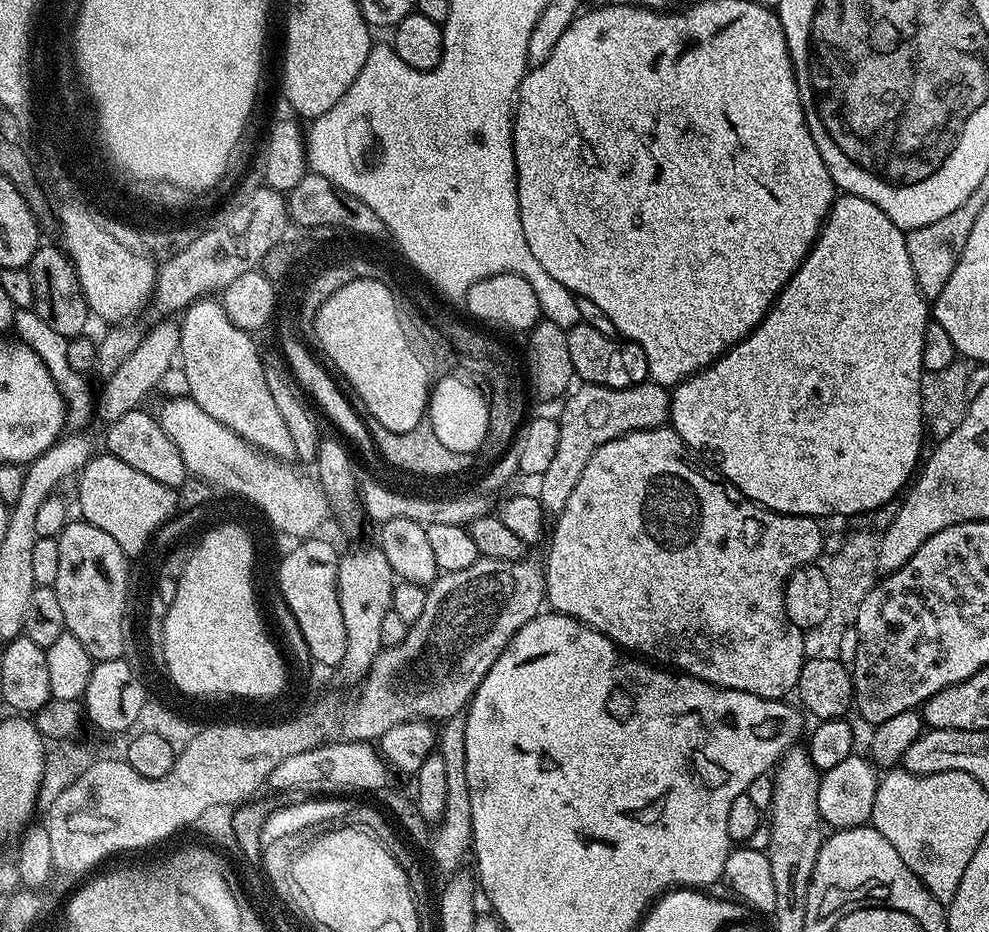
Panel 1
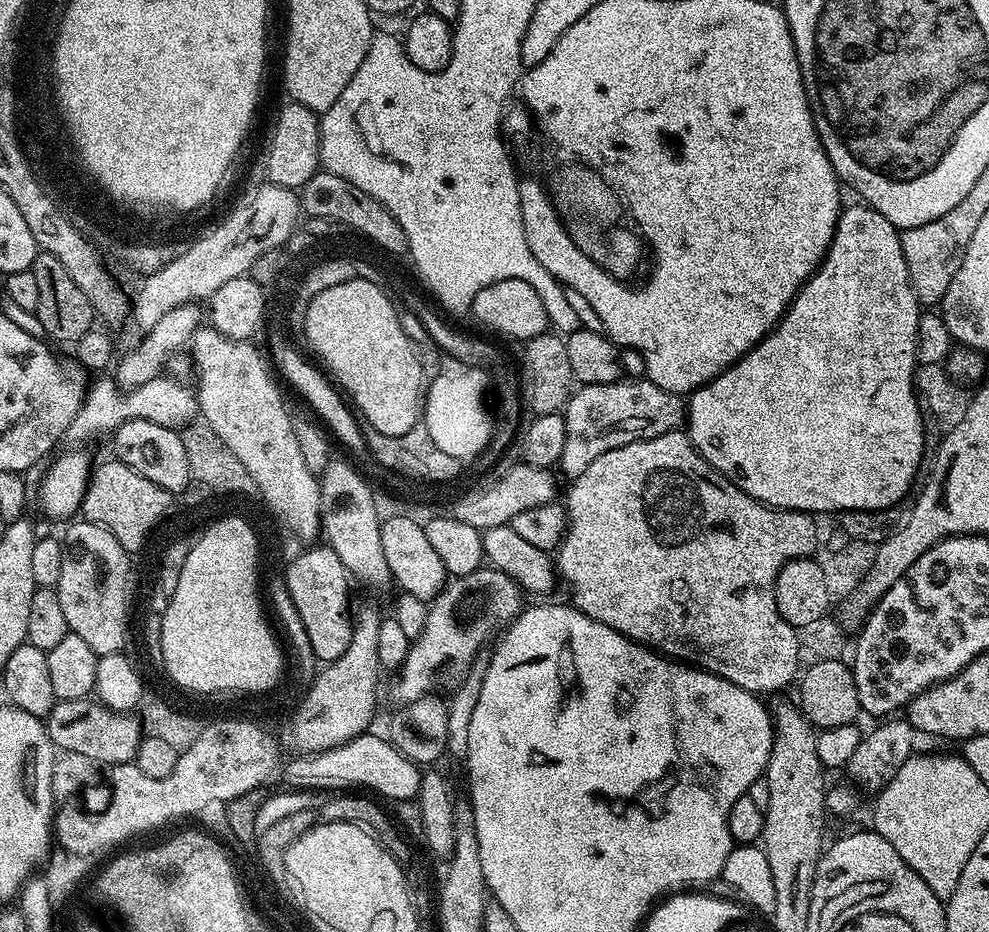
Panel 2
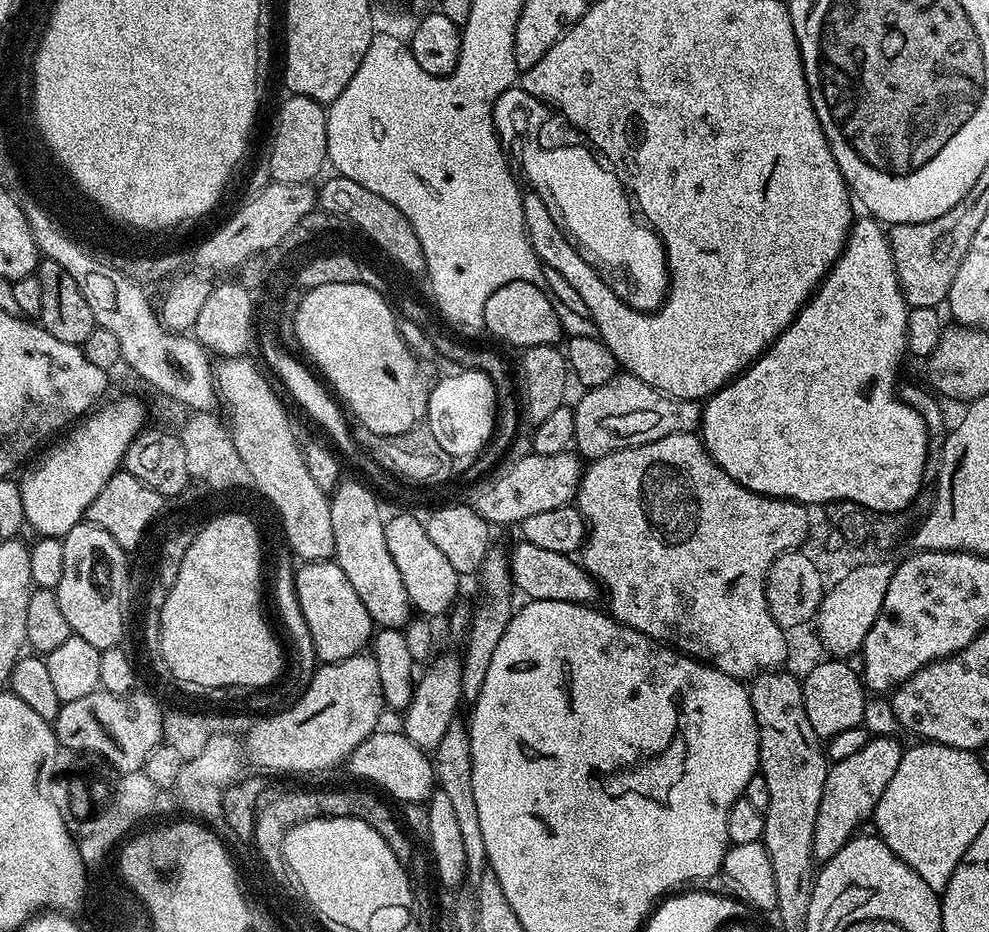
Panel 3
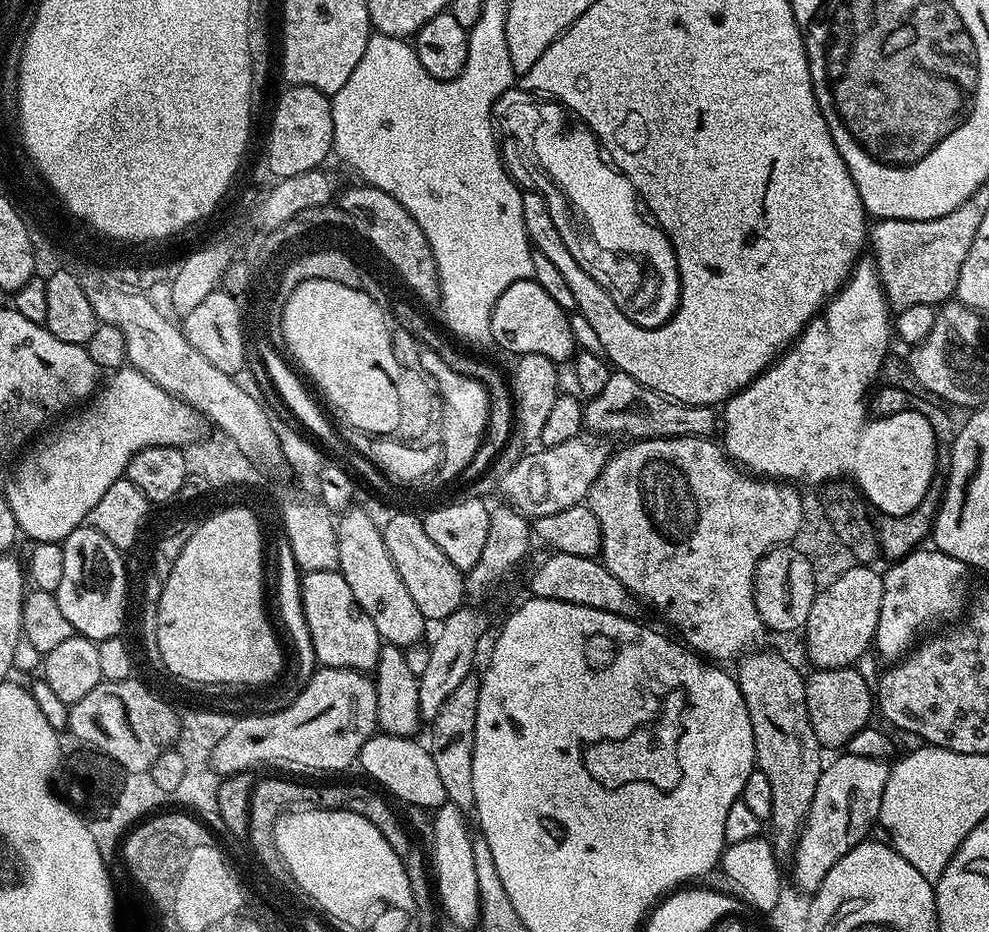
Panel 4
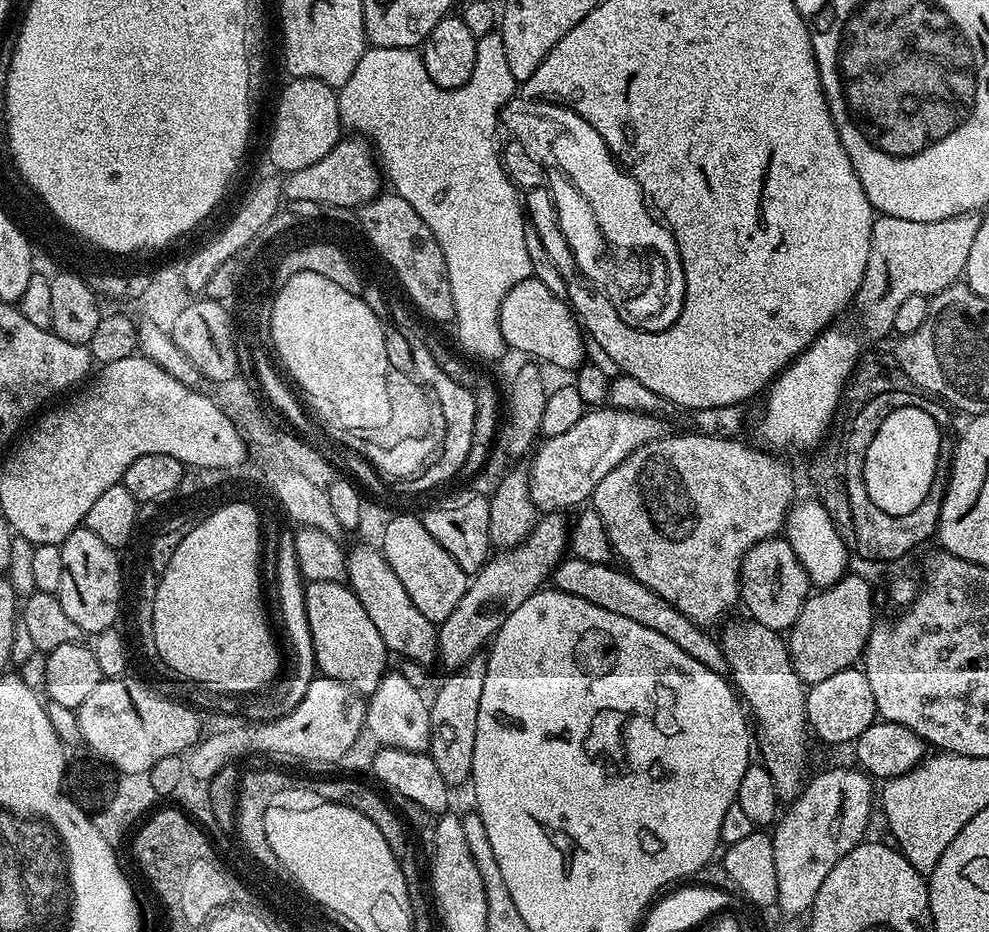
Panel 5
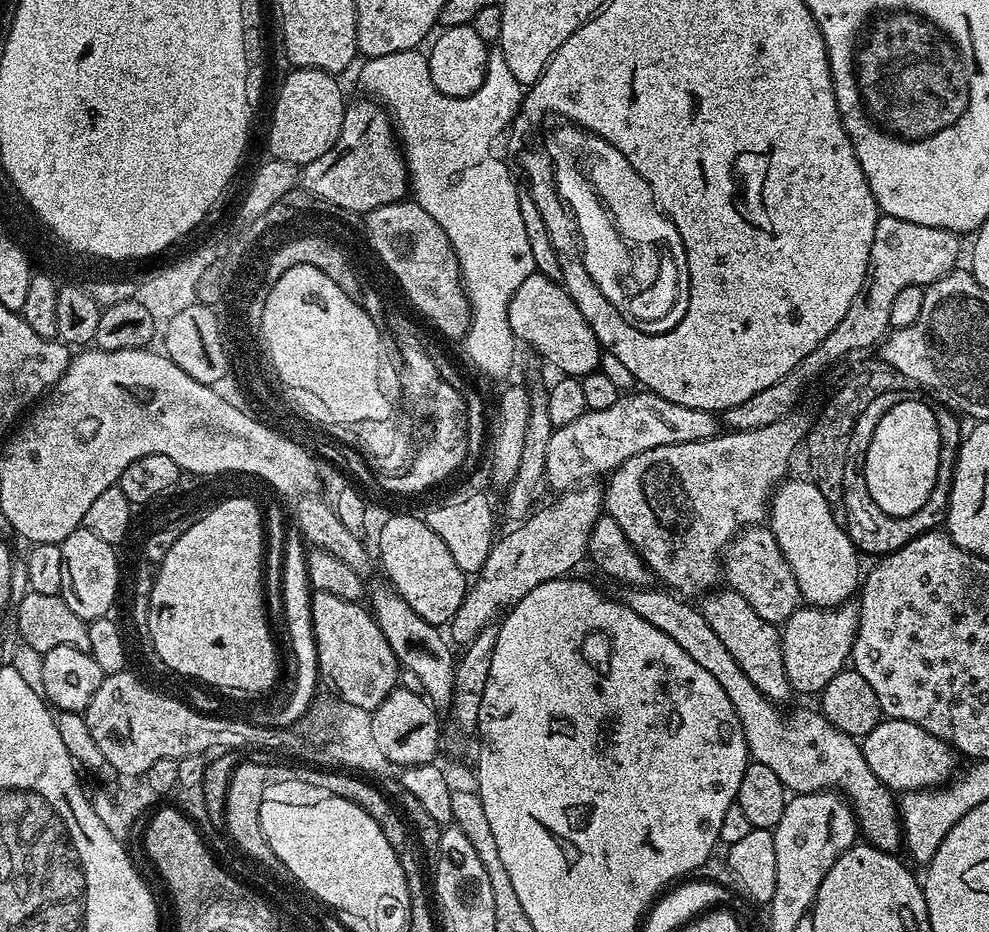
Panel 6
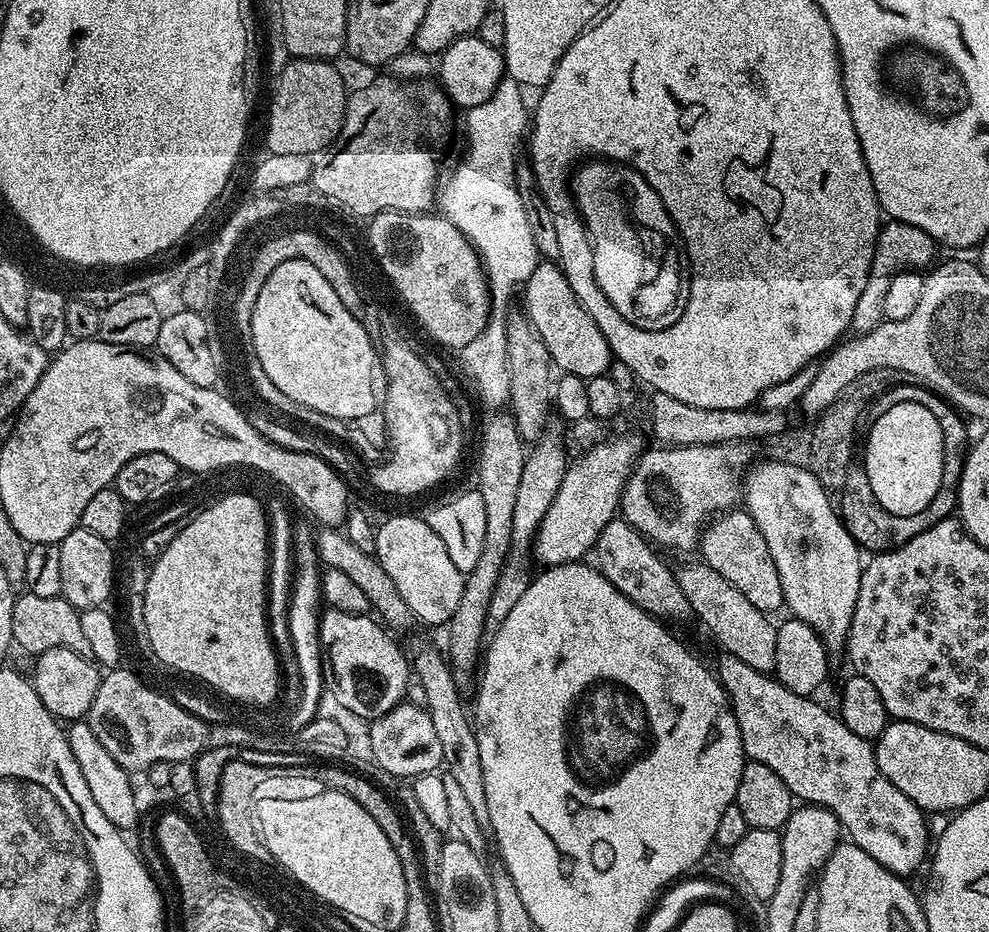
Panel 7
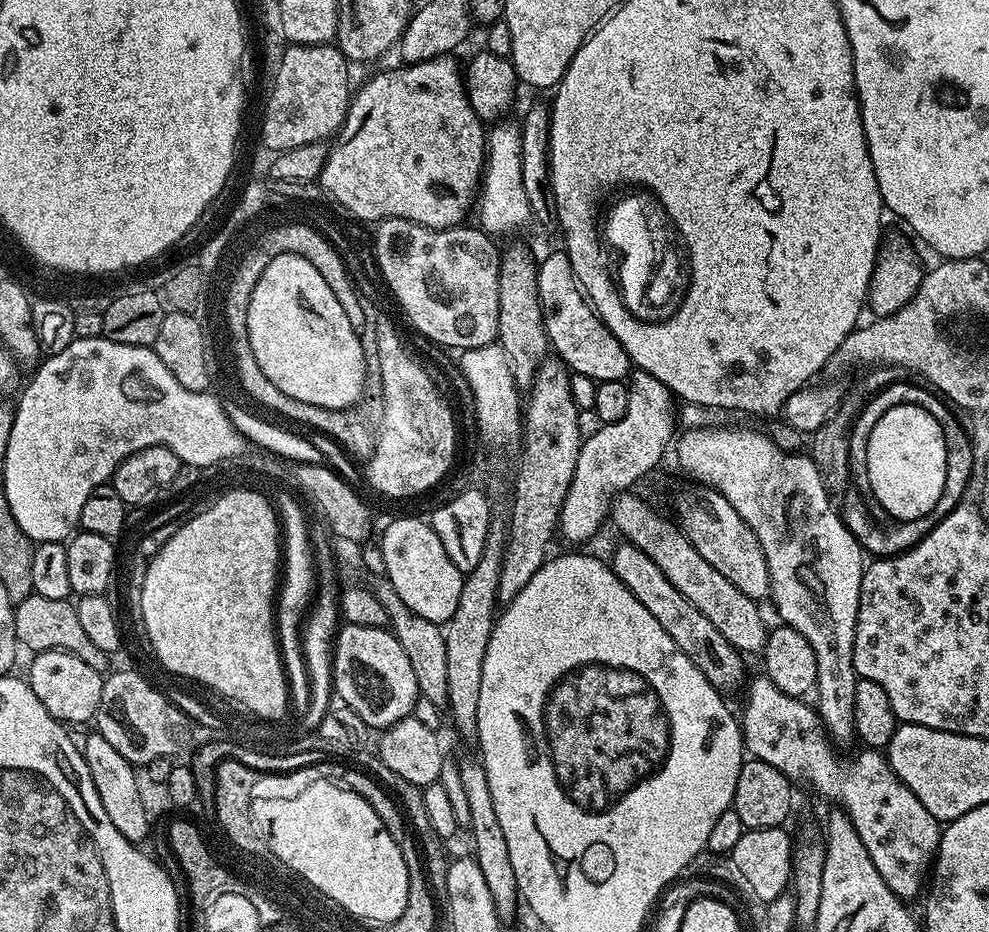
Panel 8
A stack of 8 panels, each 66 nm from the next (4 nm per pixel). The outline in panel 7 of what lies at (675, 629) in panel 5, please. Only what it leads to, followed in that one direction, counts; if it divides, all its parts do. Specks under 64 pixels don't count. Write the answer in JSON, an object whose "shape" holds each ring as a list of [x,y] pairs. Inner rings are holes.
{"shape":[[[721,651],[719,655],[720,657],[716,660],[716,668],[714,667],[714,675],[720,681],[721,686],[724,687],[728,702],[732,706],[732,713],[738,722],[738,730],[742,738],[745,757],[754,762],[762,762],[762,766],[770,766],[770,770],[774,770],[774,774],[778,774],[778,778],[782,778],[782,782],[786,782],[786,786],[792,791],[792,795],[797,801],[804,804],[817,804],[820,808],[830,810],[838,818],[838,822],[841,829],[846,833],[847,839],[862,850],[866,850],[866,854],[870,854],[870,858],[874,858],[874,862],[886,866],[886,870],[890,870],[895,876],[908,878],[911,877],[911,872],[918,871],[920,863],[923,860],[925,863],[926,857],[930,852],[930,836],[928,840],[927,834],[924,833],[924,824],[926,828],[925,813],[910,798],[906,798],[906,794],[902,794],[902,790],[898,790],[898,786],[894,786],[894,782],[890,782],[890,778],[886,778],[886,774],[882,774],[882,770],[878,770],[876,749],[873,741],[858,738],[858,734],[854,734],[854,730],[850,730],[840,721],[839,715],[832,713],[831,716],[816,701],[816,698],[812,696],[799,696],[794,694],[794,690],[786,690],[786,686],[782,686],[775,675],[754,670],[754,666],[746,666],[746,662],[742,662],[742,658],[734,658],[734,654],[729,652]]]}

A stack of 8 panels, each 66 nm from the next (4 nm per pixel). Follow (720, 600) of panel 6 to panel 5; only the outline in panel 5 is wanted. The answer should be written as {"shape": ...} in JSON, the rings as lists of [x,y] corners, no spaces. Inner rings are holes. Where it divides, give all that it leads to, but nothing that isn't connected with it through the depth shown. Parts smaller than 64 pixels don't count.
{"shape":[[[729,619],[723,625],[724,634],[720,634],[718,638],[720,647],[724,650],[731,681],[755,727],[756,724],[760,727],[754,732],[759,759],[770,778],[774,778],[774,786],[781,801],[791,802],[803,791],[809,775],[808,768],[804,765],[804,759],[808,756],[808,736],[810,737],[806,686],[794,670],[787,639],[781,633],[762,626],[757,620],[743,619]]]}

